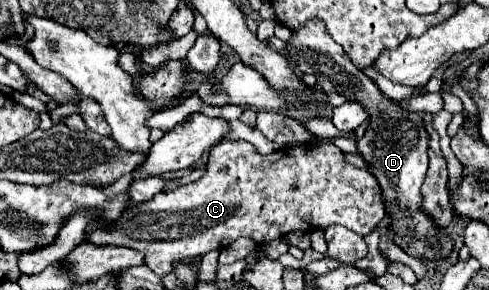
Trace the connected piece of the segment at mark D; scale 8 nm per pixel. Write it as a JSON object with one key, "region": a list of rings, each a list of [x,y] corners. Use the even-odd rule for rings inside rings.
{"region":[[[309,19],[299,29],[291,29],[293,37],[287,43],[285,55],[287,59],[299,67],[303,73],[315,75],[321,91],[325,93],[341,93],[347,95],[351,101],[359,101],[365,105],[369,115],[373,117],[365,135],[357,141],[357,149],[367,163],[369,173],[375,175],[381,187],[381,197],[385,211],[389,215],[389,229],[395,235],[395,245],[399,245],[407,255],[423,261],[439,261],[449,259],[453,251],[453,239],[445,229],[437,229],[425,213],[421,213],[421,185],[423,175],[427,173],[427,145],[429,135],[423,129],[423,123],[417,115],[403,111],[391,99],[387,99],[379,87],[369,79],[363,71],[359,71],[341,45],[337,45],[323,21]]]}

